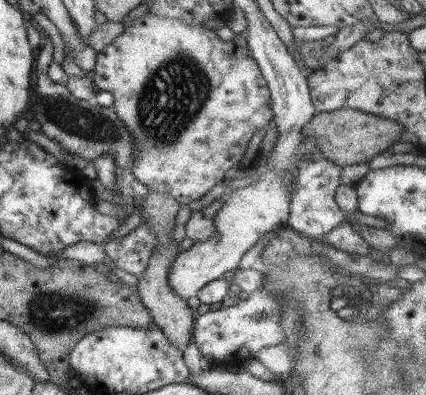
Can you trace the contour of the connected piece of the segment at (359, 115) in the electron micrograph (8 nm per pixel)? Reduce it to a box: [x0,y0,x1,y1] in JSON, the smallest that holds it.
[302,109,403,167]

